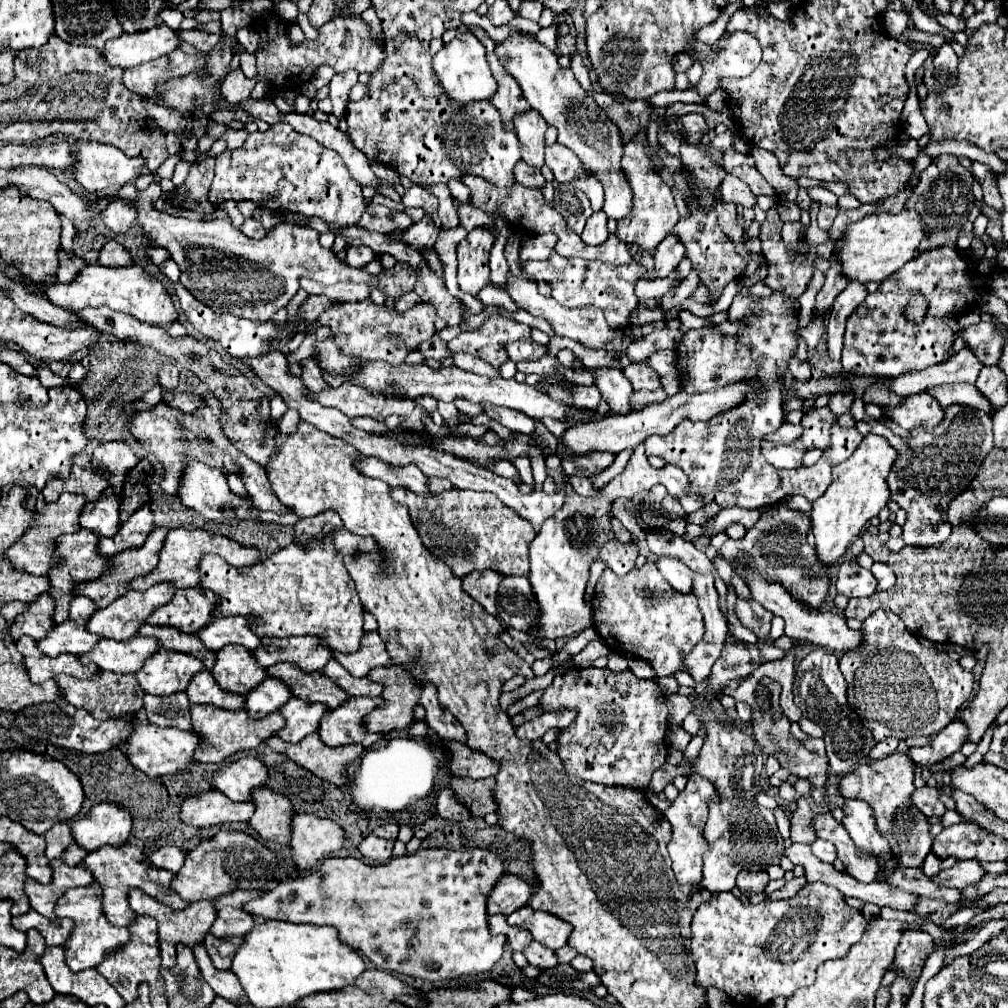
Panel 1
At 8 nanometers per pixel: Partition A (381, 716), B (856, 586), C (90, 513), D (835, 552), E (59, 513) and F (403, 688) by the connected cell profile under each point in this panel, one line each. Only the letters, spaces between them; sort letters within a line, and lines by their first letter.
A F
B
C
D
E

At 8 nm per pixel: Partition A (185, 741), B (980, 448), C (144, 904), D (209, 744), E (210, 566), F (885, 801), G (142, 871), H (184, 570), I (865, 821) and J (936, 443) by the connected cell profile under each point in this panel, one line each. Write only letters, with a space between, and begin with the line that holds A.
A
B J
C
D
E
F
G
H
I

